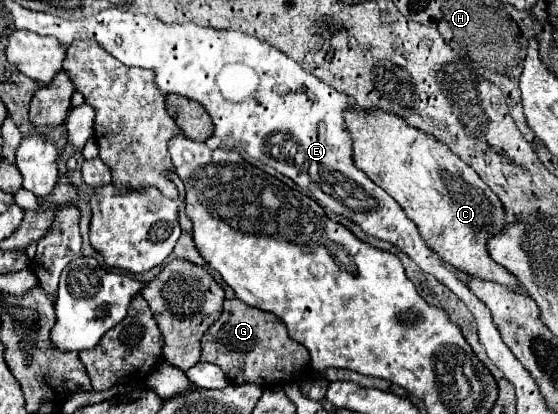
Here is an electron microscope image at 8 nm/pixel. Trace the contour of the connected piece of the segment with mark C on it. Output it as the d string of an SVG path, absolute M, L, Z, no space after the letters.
M348 110L346 116L346 128L352 136L352 148L354 148L354 164L368 174L368 178L378 184L382 190L386 190L406 212L406 216L418 224L420 236L424 242L450 266L456 270L486 280L496 282L506 288L512 288L516 292L520 288L520 282L516 276L512 276L506 268L496 264L488 252L488 242L506 228L506 210L500 202L500 198L482 182L482 178L464 162L458 160L456 154L452 154L442 142L438 142L434 136L418 132L416 128L404 124L404 120L398 120L394 114L386 112L358 112Z

